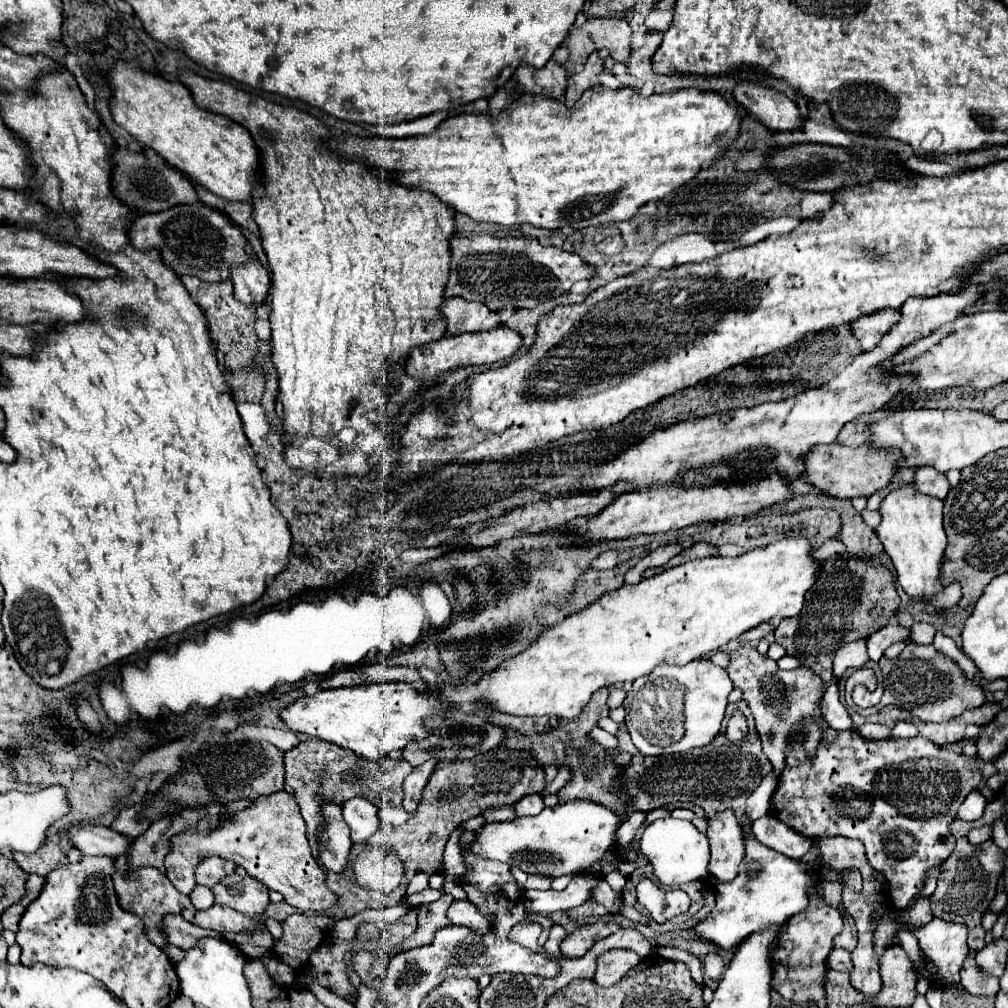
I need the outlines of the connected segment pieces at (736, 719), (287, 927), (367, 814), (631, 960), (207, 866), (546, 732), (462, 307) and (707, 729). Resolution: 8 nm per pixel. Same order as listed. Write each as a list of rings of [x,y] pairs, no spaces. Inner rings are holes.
[[[736,710],[730,720],[728,720],[728,728],[726,728],[726,740],[730,742],[736,742],[736,740],[746,740],[748,738],[748,724],[746,724],[746,718],[740,710]],[[742,730],[744,730],[744,736],[742,736]]]
[[[294,914],[284,920],[284,936],[276,942],[276,956],[288,964],[292,970],[298,970],[306,964],[308,954],[316,944],[322,942],[324,932],[336,920],[324,916],[304,916]]]
[[[356,796],[356,798],[350,798],[348,802],[344,802],[342,816],[352,830],[350,838],[354,844],[366,844],[382,826],[376,806],[372,806],[362,796]]]
[[[632,950],[604,952],[598,960],[598,970],[594,980],[600,986],[614,986],[620,982],[620,978],[624,978],[624,974],[628,974],[628,970],[632,970],[640,962],[642,962],[642,956],[638,956]]]
[[[210,856],[198,864],[196,882],[202,886],[208,886],[208,888],[214,888],[222,878],[226,878],[234,872],[236,872],[234,862],[228,862],[228,860],[218,858],[218,856]]]
[[[608,688],[594,692],[592,700],[584,706],[584,710],[580,712],[580,716],[576,720],[564,720],[564,718],[556,718],[556,716],[518,718],[518,716],[500,714],[500,712],[496,712],[496,714],[486,712],[486,714],[488,714],[488,722],[492,720],[494,724],[498,724],[510,732],[508,746],[512,746],[512,748],[522,746],[524,750],[528,750],[532,754],[532,758],[542,768],[548,764],[554,764],[554,766],[566,766],[572,772],[572,778],[558,792],[560,802],[588,798],[588,800],[594,800],[598,804],[612,808],[612,812],[616,812],[618,816],[628,816],[628,804],[626,804],[628,800],[624,800],[624,796],[620,796],[620,792],[616,792],[616,772],[620,772],[620,768],[624,768],[624,764],[628,764],[626,754],[604,748],[588,736],[590,730],[598,726],[598,720],[606,718],[610,712],[606,706],[606,698],[608,698]]]
[[[448,298],[440,310],[448,320],[448,332],[450,334],[492,330],[492,328],[502,326],[498,312],[486,308],[484,304],[476,304],[470,300]]]
[[[702,658],[684,666],[660,664],[648,676],[632,682],[630,690],[634,692],[626,696],[624,708],[632,742],[646,756],[662,756],[694,750],[712,742],[712,738],[720,732],[720,722],[728,704],[726,698],[732,692],[732,682],[724,668],[716,666],[710,658]],[[636,690],[670,690],[670,702],[648,706],[648,710],[644,710],[642,704],[646,704],[646,696]]]

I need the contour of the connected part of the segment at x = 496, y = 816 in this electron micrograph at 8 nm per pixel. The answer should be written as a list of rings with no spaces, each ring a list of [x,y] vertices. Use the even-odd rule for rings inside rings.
[[[502,806],[502,808],[488,808],[484,814],[486,822],[504,822],[504,820],[514,820],[516,810],[514,806]]]

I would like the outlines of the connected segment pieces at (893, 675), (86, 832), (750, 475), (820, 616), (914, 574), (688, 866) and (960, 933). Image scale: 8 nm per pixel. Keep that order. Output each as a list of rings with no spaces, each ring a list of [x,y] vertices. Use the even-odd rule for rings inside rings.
[[[906,644],[906,648],[896,658],[880,658],[882,670],[882,686],[884,696],[880,700],[880,708],[888,704],[904,706],[912,716],[922,722],[946,722],[960,716],[964,710],[976,708],[984,702],[984,692],[978,684],[972,684],[960,670],[956,662],[940,654],[934,646]]]
[[[74,826],[70,830],[70,842],[88,856],[110,856],[110,858],[120,858],[120,856],[128,856],[130,854],[130,846],[132,842],[112,830],[112,828],[104,828],[104,826]]]
[[[970,284],[970,286],[966,286],[966,288],[962,288],[962,290],[954,292],[954,294],[940,294],[940,296],[932,296],[932,298],[906,300],[904,306],[900,308],[900,312],[902,312],[900,322],[890,328],[890,332],[882,338],[882,342],[874,350],[862,352],[860,356],[856,356],[854,362],[850,362],[828,384],[824,384],[820,388],[810,388],[810,390],[806,390],[806,392],[802,392],[802,394],[798,394],[794,398],[782,400],[782,402],[766,402],[766,404],[760,404],[760,406],[754,406],[754,408],[738,408],[738,410],[730,410],[730,412],[724,412],[724,414],[714,414],[714,416],[708,416],[708,418],[696,418],[696,420],[678,422],[676,426],[670,426],[666,430],[658,430],[658,432],[650,434],[648,438],[644,438],[640,444],[628,446],[612,462],[588,472],[580,490],[590,490],[592,492],[592,490],[610,488],[610,486],[614,486],[620,480],[632,482],[636,490],[648,488],[648,486],[658,486],[658,484],[664,484],[668,480],[682,482],[684,486],[710,486],[716,480],[718,482],[720,480],[750,482],[750,480],[766,478],[766,476],[762,476],[764,472],[780,472],[788,480],[794,480],[796,476],[800,476],[804,472],[804,452],[810,452],[818,444],[832,444],[846,422],[850,422],[850,420],[854,420],[858,416],[864,416],[864,414],[878,412],[902,388],[906,388],[910,382],[914,382],[916,376],[898,374],[894,366],[888,366],[888,368],[884,366],[886,362],[892,362],[892,358],[896,356],[896,352],[900,352],[900,348],[906,348],[906,346],[914,344],[916,340],[922,340],[924,336],[928,336],[930,332],[934,332],[942,324],[948,324],[950,320],[960,318],[966,308],[972,308],[978,300],[984,298],[988,288],[996,288],[996,284],[978,284],[978,286]]]
[[[856,556],[826,558],[820,564],[820,570],[818,570],[814,586],[806,592],[806,602],[804,602],[802,612],[792,616],[792,618],[784,618],[780,622],[780,626],[776,628],[776,632],[774,632],[774,638],[776,638],[778,644],[782,644],[786,648],[786,652],[790,656],[798,658],[802,662],[802,666],[806,666],[812,672],[816,672],[822,678],[822,682],[828,684],[828,682],[832,682],[832,668],[828,668],[828,656],[834,654],[836,650],[840,650],[844,644],[850,644],[850,642],[856,642],[856,640],[866,640],[876,630],[886,626],[886,622],[876,622],[874,620],[870,602],[894,602],[894,616],[900,614],[902,600],[900,600],[900,596],[898,596],[898,592],[894,588],[892,572],[886,566],[882,566],[882,564],[872,564],[872,560],[864,560],[864,558],[856,558]],[[828,602],[834,602],[836,606],[828,610]]]
[[[908,484],[892,490],[884,498],[880,506],[882,522],[876,528],[876,534],[884,550],[892,558],[898,584],[904,588],[904,592],[928,602],[934,594],[944,590],[944,586],[940,584],[940,568],[944,564],[944,550],[948,540],[942,528],[942,502],[914,490],[916,486]]]
[[[660,818],[652,822],[640,840],[640,852],[650,858],[656,878],[664,886],[680,886],[692,880],[706,880],[708,878],[708,860],[710,860],[710,842],[704,832],[700,832],[688,820],[676,818]]]
[[[932,918],[928,924],[922,924],[912,930],[918,938],[920,950],[934,960],[940,974],[946,982],[960,982],[960,968],[968,954],[968,932],[964,924],[952,924],[946,920]]]

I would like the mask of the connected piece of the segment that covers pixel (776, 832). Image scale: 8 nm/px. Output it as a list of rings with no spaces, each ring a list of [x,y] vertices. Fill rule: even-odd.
[[[766,814],[752,824],[752,831],[761,843],[782,850],[782,854],[800,860],[812,846],[806,836],[800,836],[794,828],[788,828],[784,822],[776,820],[772,814]]]

